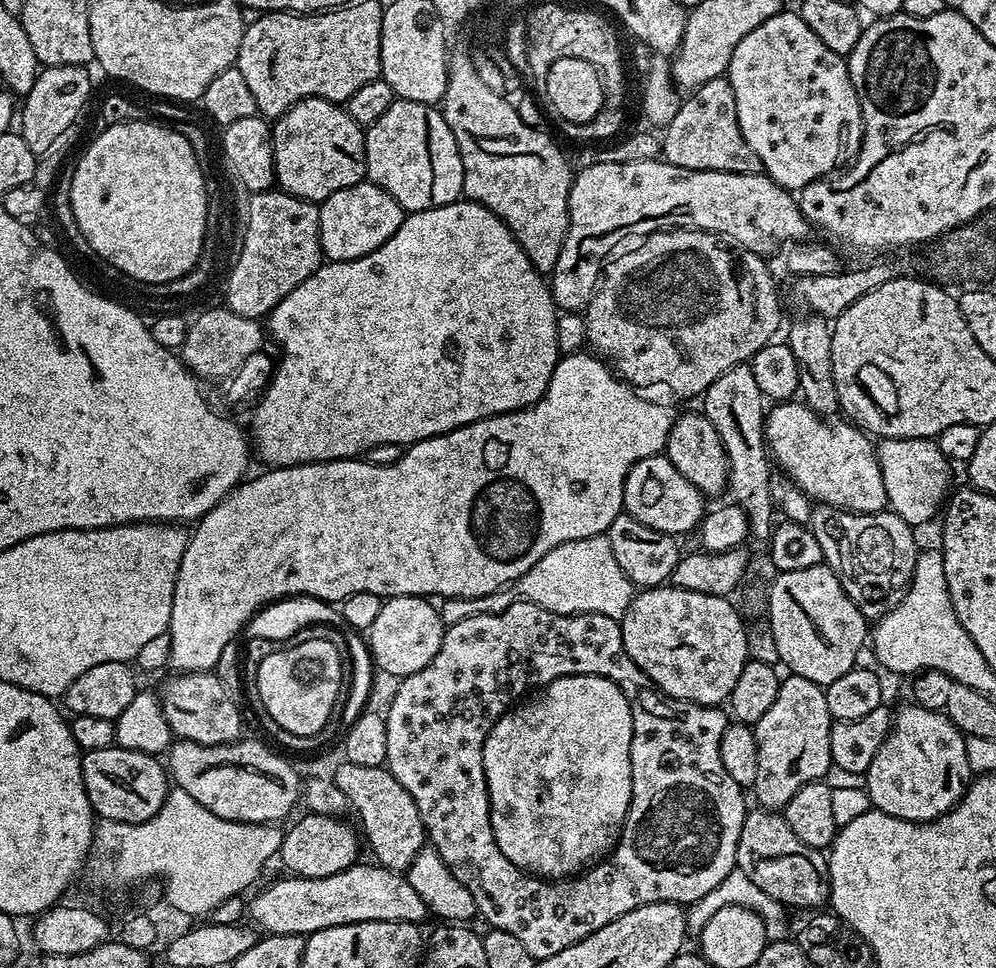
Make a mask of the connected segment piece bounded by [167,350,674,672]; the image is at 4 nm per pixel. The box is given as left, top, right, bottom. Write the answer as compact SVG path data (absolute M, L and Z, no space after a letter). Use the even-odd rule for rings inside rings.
M588 350L561 355L546 394L529 408L517 412L498 414L470 422L461 428L426 438L417 444L407 445L393 464L363 464L360 458L350 460L323 460L313 464L295 464L285 468L269 467L261 476L253 475L236 485L222 497L218 506L211 508L202 519L195 521L188 537L186 554L182 554L182 566L178 570L178 582L174 586L174 610L170 614L167 634L170 638L170 664L180 672L210 672L222 658L222 650L233 643L236 635L245 631L253 615L268 604L288 597L312 597L327 602L341 602L354 594L374 594L381 598L390 596L453 596L456 600L479 602L485 596L515 585L538 558L550 554L554 546L574 542L578 538L603 536L610 522L624 512L624 487L626 474L642 458L659 456L665 451L672 429L674 412L664 404L643 400L641 393L631 384L620 379L605 361Z

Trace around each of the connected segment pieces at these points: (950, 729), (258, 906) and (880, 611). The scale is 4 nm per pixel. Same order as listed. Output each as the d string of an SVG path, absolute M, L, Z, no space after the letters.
M915 702L905 708L897 707L892 729L878 746L878 754L874 754L874 762L870 762L866 773L871 807L910 822L936 820L949 812L964 797L974 776L970 762L966 762L964 737L943 712Z
M357 862L338 874L330 874L326 878L306 878L289 875L288 880L276 880L269 888L264 888L248 904L248 916L257 929L277 936L278 934L294 934L307 937L318 930L326 930L330 926L357 924L358 922L410 922L419 925L420 920L429 919L430 913L426 902L410 886L407 875L399 871L383 868L376 862L363 864Z
M829 504L813 507L810 527L824 555L823 563L840 579L842 590L869 621L884 616L904 597L918 555L914 528L896 512L847 512Z

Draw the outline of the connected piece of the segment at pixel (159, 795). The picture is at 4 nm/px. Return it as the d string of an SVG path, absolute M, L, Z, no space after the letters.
M115 744L103 750L83 753L81 762L83 785L93 813L99 819L130 822L131 825L149 821L169 794L170 778L159 757Z

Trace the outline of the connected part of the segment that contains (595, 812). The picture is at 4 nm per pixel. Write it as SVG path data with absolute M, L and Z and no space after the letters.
M563 676L544 685L535 694L529 695L523 702L508 709L500 721L490 730L486 746L482 750L482 766L486 774L488 801L490 802L490 822L498 850L530 876L538 876L549 882L560 882L575 877L605 859L620 839L624 828L624 819L632 801L632 763L630 754L634 743L634 709L622 690L604 676Z

